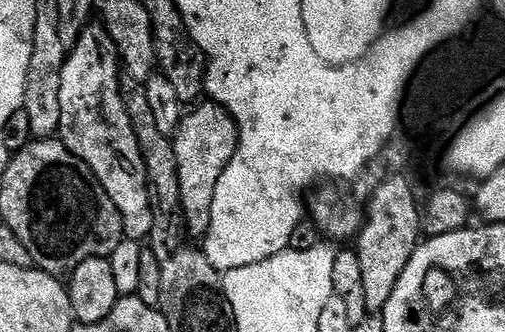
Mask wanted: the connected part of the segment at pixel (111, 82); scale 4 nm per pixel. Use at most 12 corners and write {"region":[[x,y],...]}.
{"region":[[92,22],[66,53],[58,139],[146,241],[151,192],[119,89]]}

